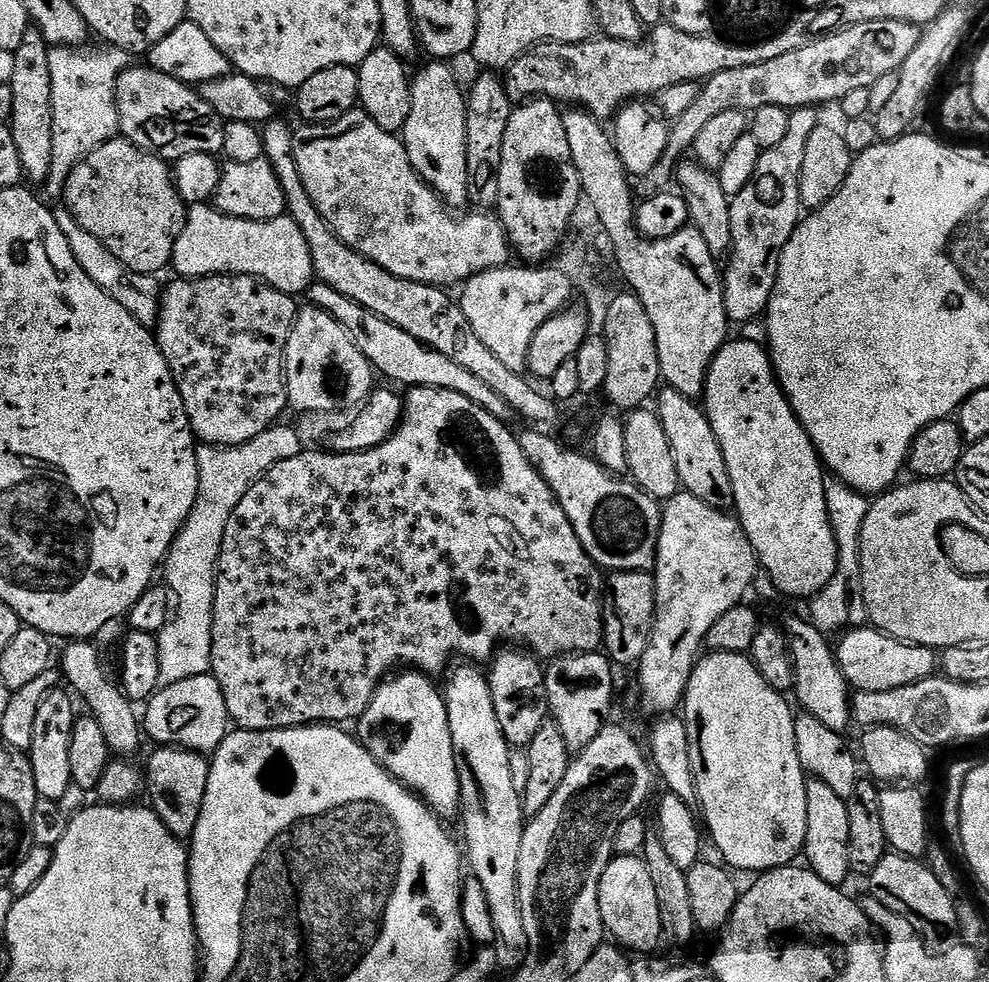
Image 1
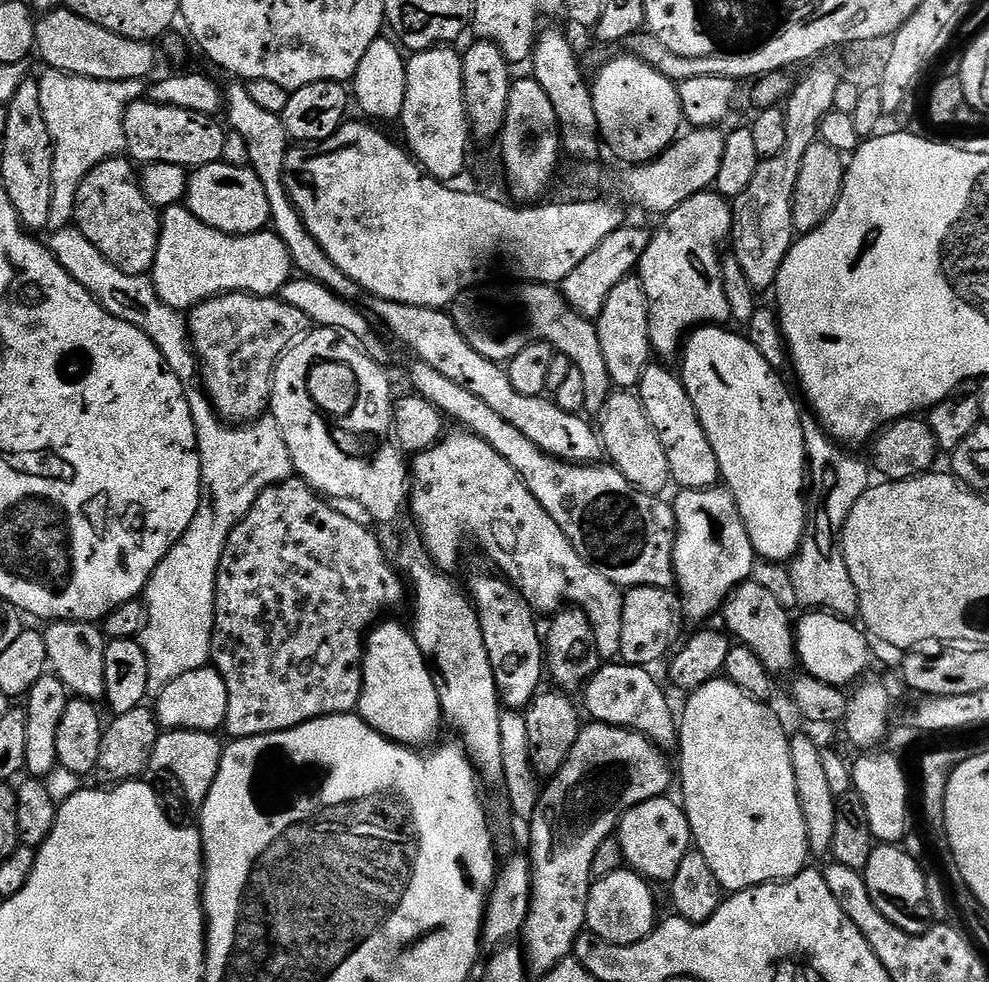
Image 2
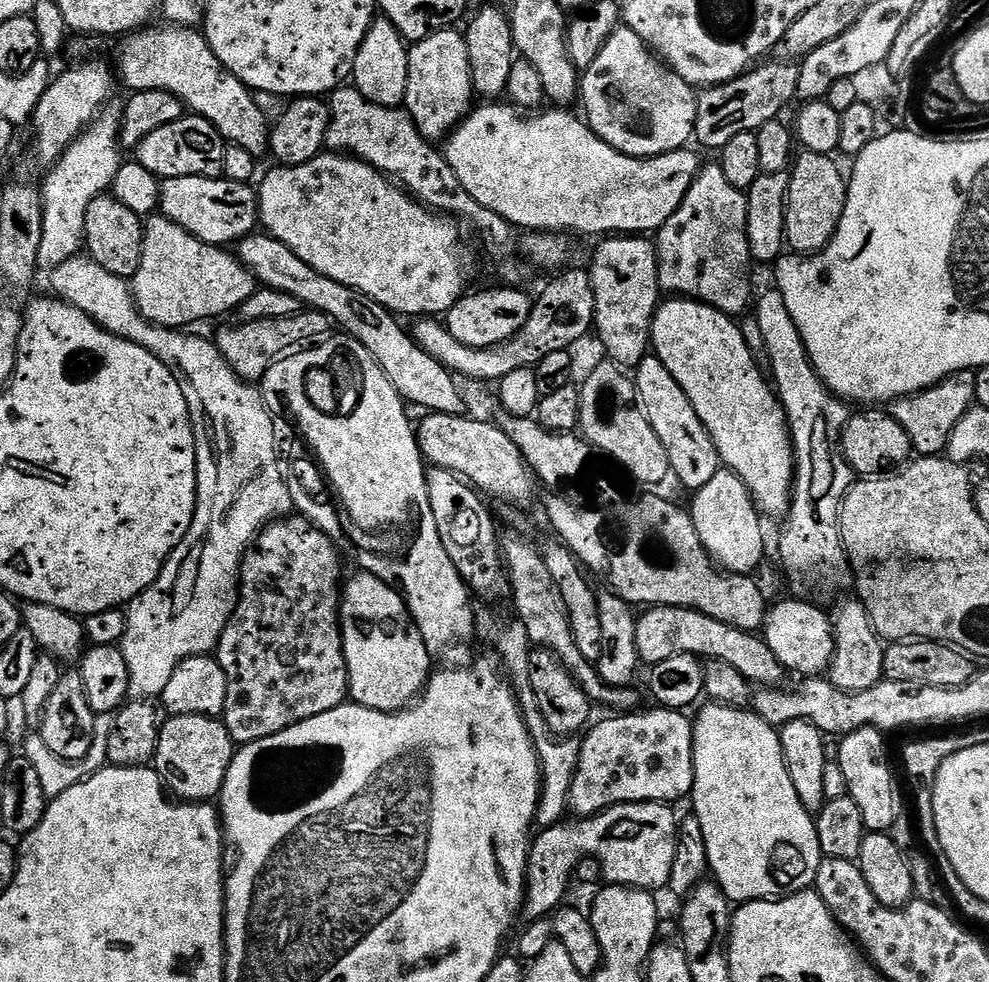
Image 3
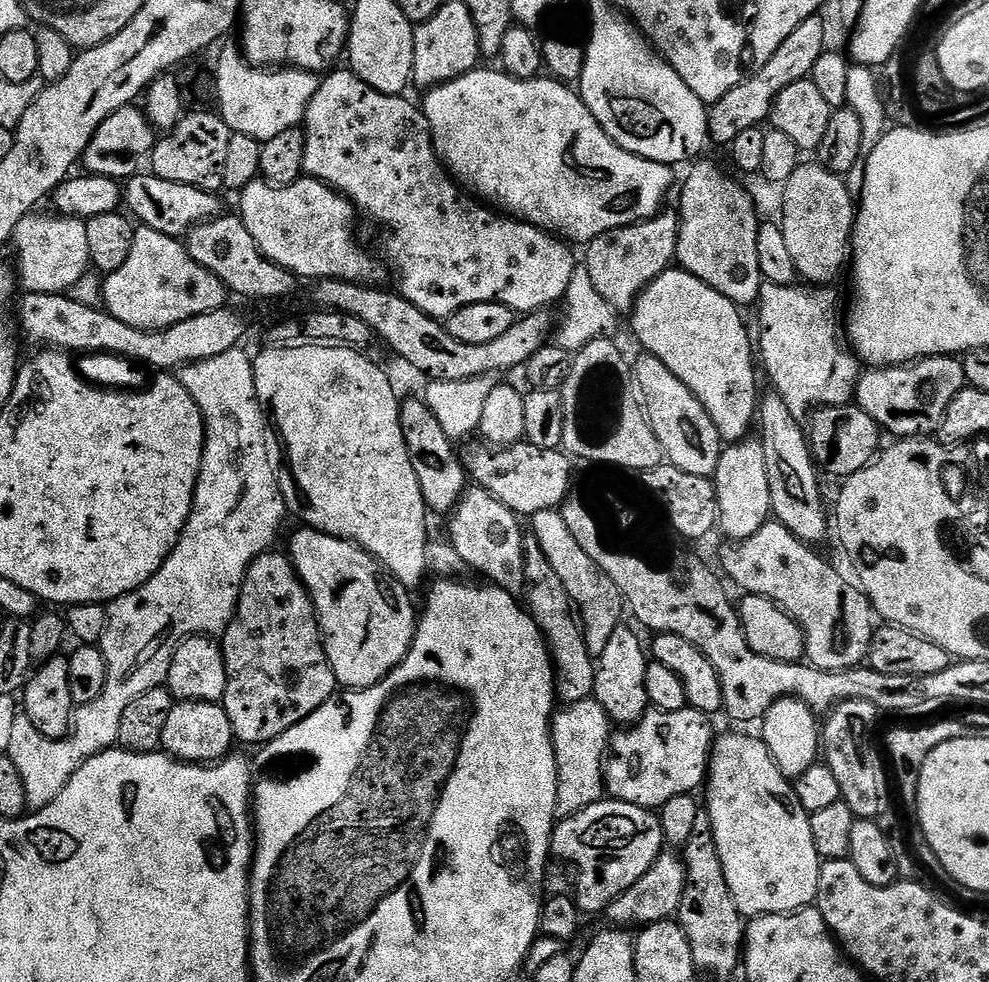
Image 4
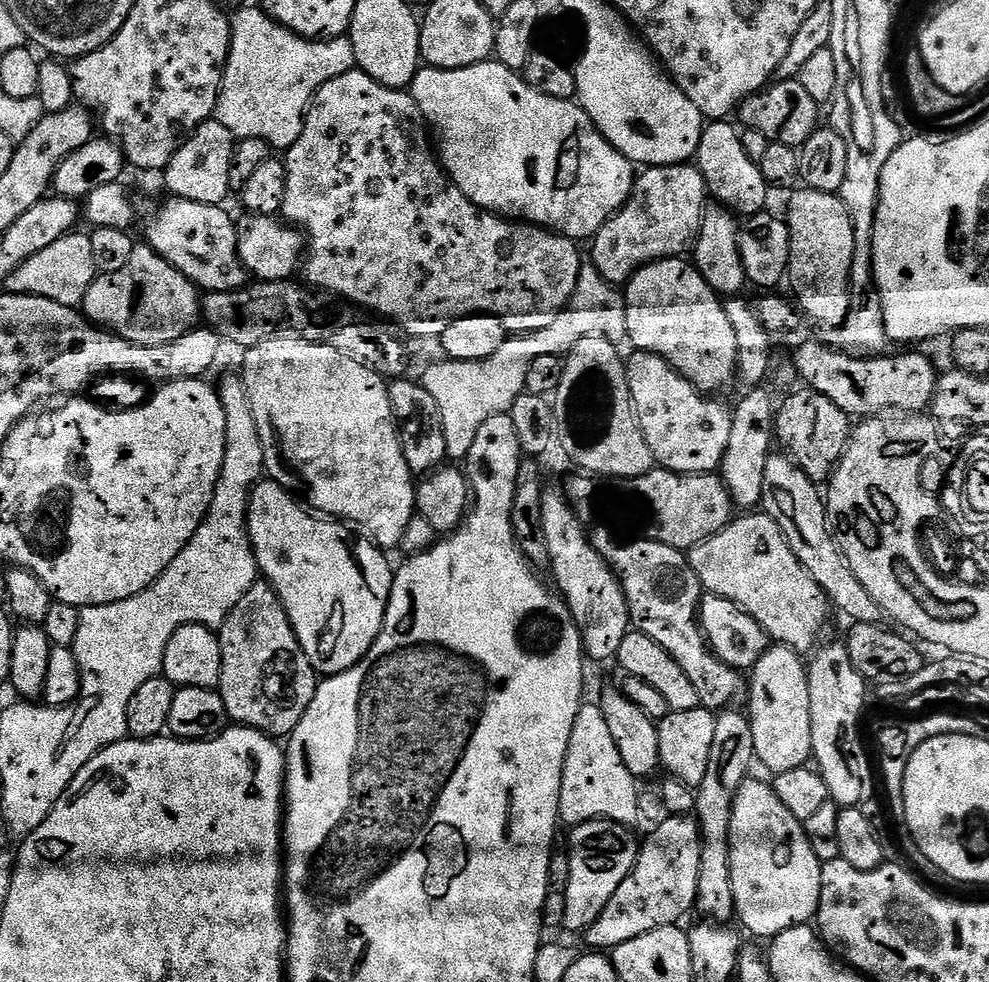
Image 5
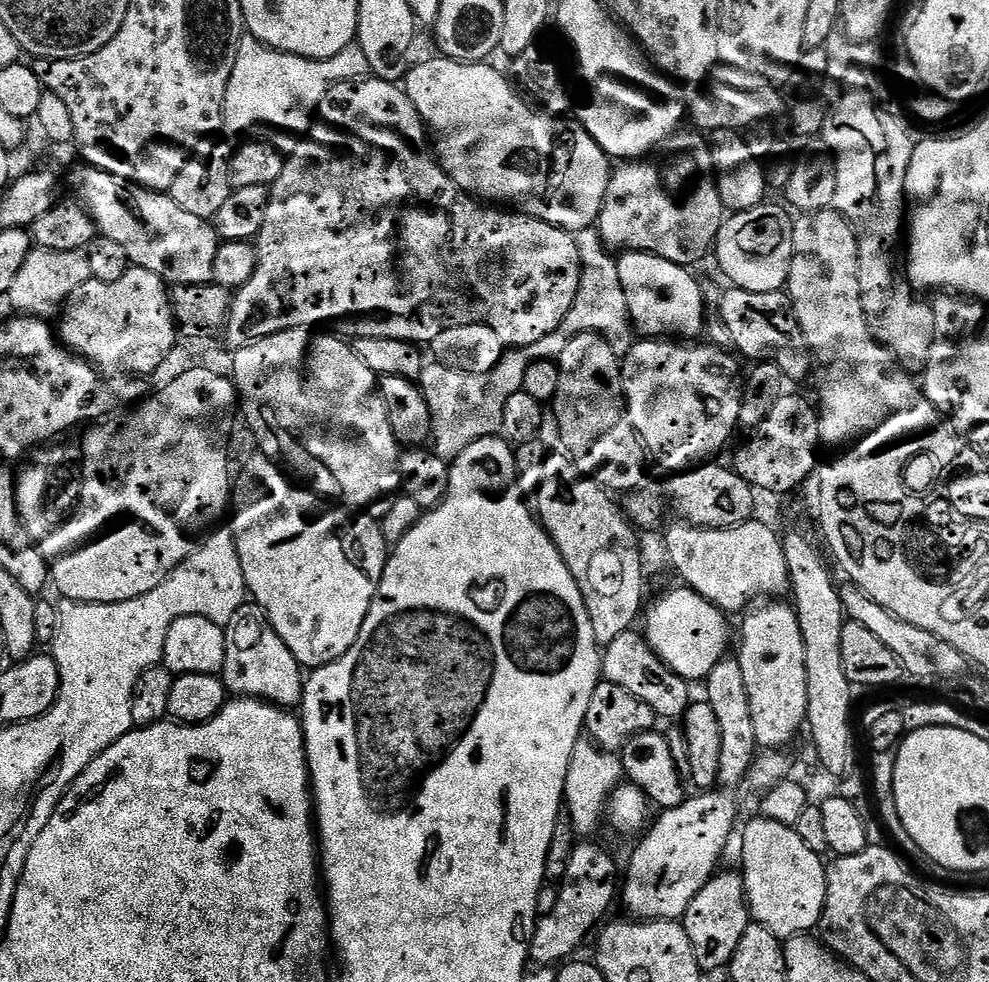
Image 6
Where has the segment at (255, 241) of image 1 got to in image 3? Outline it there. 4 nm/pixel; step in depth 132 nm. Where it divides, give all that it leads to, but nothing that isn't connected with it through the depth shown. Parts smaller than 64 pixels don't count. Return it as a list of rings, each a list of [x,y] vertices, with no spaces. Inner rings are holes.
[[[163,214],[147,217],[142,262],[130,280],[138,310],[150,322],[177,330],[187,329],[192,326],[188,324],[199,320],[235,313],[256,292],[258,281],[239,255],[231,256],[228,252],[231,251],[194,238],[194,234],[182,230],[182,226],[167,220]]]

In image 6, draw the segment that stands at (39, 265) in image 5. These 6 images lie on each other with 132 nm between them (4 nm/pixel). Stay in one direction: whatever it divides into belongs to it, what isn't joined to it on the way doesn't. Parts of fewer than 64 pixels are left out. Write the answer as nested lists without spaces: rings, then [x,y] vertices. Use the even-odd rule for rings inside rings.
[[[33,247],[28,253],[22,270],[18,270],[18,278],[14,278],[10,301],[12,300],[17,313],[52,318],[52,315],[55,317],[67,304],[70,294],[74,294],[78,286],[82,286],[90,279],[92,275],[87,251],[63,252],[62,250]]]

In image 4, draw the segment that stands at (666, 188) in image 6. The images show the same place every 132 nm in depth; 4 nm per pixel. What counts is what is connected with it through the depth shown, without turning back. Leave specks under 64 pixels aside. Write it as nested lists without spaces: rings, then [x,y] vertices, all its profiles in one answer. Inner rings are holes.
[[[661,211],[641,224],[631,224],[625,228],[615,228],[587,245],[586,267],[594,290],[610,302],[617,314],[631,313],[636,305],[636,297],[654,282],[676,259],[676,243],[680,229],[680,217],[675,211]]]

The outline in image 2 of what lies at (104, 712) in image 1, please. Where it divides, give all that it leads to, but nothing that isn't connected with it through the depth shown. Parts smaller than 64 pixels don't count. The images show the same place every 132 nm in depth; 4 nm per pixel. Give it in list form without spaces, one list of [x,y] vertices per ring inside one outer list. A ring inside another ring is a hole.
[[[53,620],[43,629],[51,671],[68,687],[73,697],[100,702],[106,690],[106,637],[87,620]]]

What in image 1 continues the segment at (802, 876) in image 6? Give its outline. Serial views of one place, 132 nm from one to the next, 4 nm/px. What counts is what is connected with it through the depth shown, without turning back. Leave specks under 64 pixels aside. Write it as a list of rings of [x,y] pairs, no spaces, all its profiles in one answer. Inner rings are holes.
[[[713,652],[701,655],[696,661],[696,668],[690,674],[688,688],[684,691],[682,701],[682,719],[686,726],[686,738],[690,738],[690,766],[694,766],[694,782],[696,783],[696,804],[702,813],[702,824],[712,835],[712,840],[716,843],[716,848],[720,851],[719,859],[723,861],[729,869],[741,868],[744,872],[751,874],[763,874],[771,872],[774,868],[786,868],[793,863],[795,856],[799,857],[804,851],[806,842],[806,773],[800,755],[796,749],[798,733],[796,733],[796,720],[792,717],[793,705],[787,704],[785,697],[766,678],[762,678],[760,671],[755,668],[751,659],[743,652]]]

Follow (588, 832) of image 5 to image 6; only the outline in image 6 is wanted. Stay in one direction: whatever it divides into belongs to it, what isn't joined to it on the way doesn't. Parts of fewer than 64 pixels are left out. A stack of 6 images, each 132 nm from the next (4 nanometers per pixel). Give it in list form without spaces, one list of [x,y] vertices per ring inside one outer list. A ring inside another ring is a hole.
[[[580,842],[572,852],[568,865],[564,868],[564,885],[559,885],[556,894],[556,905],[548,916],[540,916],[532,935],[531,959],[540,966],[560,966],[571,961],[577,955],[576,951],[584,944],[584,939],[592,932],[592,927],[603,918],[612,904],[612,899],[618,896],[618,872],[612,856],[604,848],[592,844],[596,842]]]

